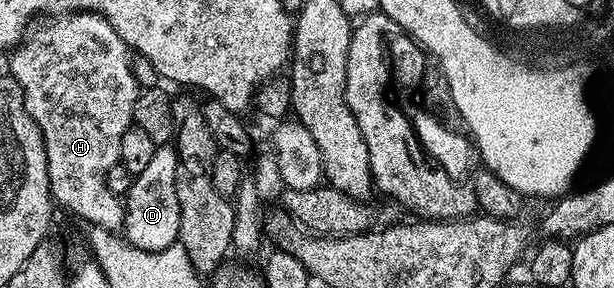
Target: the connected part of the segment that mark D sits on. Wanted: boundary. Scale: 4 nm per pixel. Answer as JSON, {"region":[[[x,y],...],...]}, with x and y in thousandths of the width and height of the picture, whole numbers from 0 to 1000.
{"region":[[[279,500],[256,503],[238,594],[220,604],[205,677],[200,826],[220,861],[261,875],[293,833],[293,736],[287,674],[287,521]]]}

